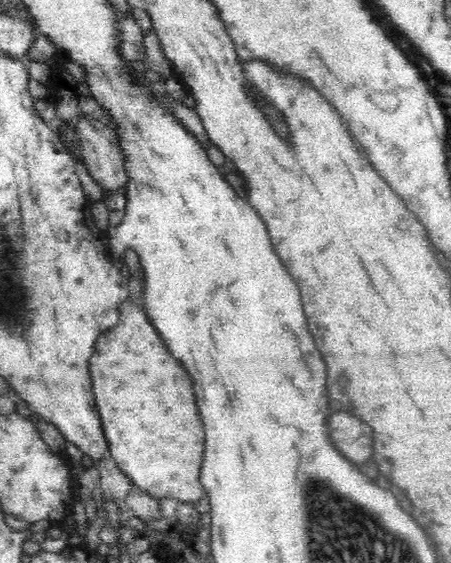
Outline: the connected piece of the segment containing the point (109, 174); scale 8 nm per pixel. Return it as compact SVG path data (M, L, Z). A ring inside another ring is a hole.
M85 117L73 125L80 138L84 164L94 181L104 190L125 189L130 178L126 171L126 154L120 145L118 133L99 120Z

